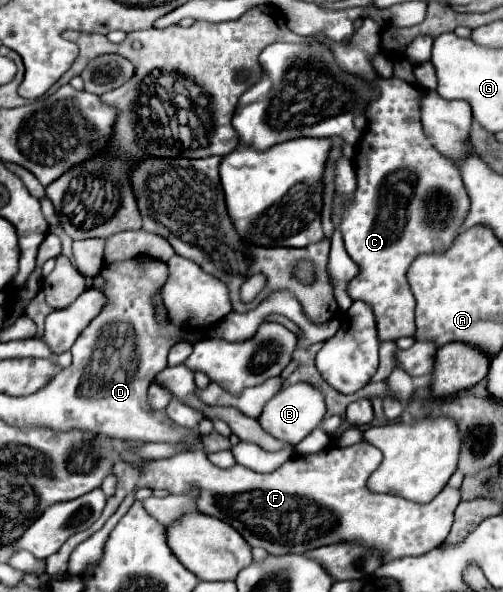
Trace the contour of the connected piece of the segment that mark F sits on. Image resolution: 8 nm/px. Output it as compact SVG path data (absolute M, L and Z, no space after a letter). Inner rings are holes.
M364 442L354 444L354 448L326 448L318 454L296 456L270 474L256 474L240 464L222 470L206 458L206 452L180 452L164 460L146 460L142 466L134 466L120 458L110 472L118 478L116 492L108 498L102 516L92 528L70 536L58 554L46 560L46 572L52 576L66 574L68 556L74 546L100 530L110 514L116 512L124 496L134 488L162 488L170 494L198 490L200 496L196 504L202 514L226 520L226 524L234 526L252 548L260 546L272 556L300 554L338 542L358 542L360 546L378 552L382 564L386 564L396 558L418 556L442 544L452 528L454 510L460 504L460 490L446 486L430 504L372 494L366 488L366 478L380 462L382 452Z

